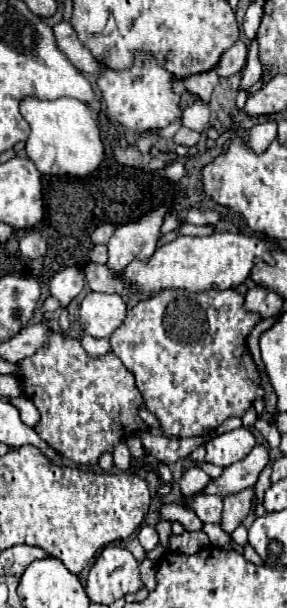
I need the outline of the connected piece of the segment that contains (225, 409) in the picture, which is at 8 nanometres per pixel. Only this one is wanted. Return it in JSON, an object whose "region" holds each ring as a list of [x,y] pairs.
{"region":[[[232,288],[210,292],[162,290],[140,300],[128,312],[124,324],[112,334],[112,352],[134,374],[136,386],[144,396],[144,404],[160,420],[164,436],[190,438],[204,434],[204,430],[218,428],[230,416],[242,416],[254,400],[264,398],[260,372],[246,348],[246,338],[260,322],[260,316],[244,310],[242,304],[242,294]]]}

